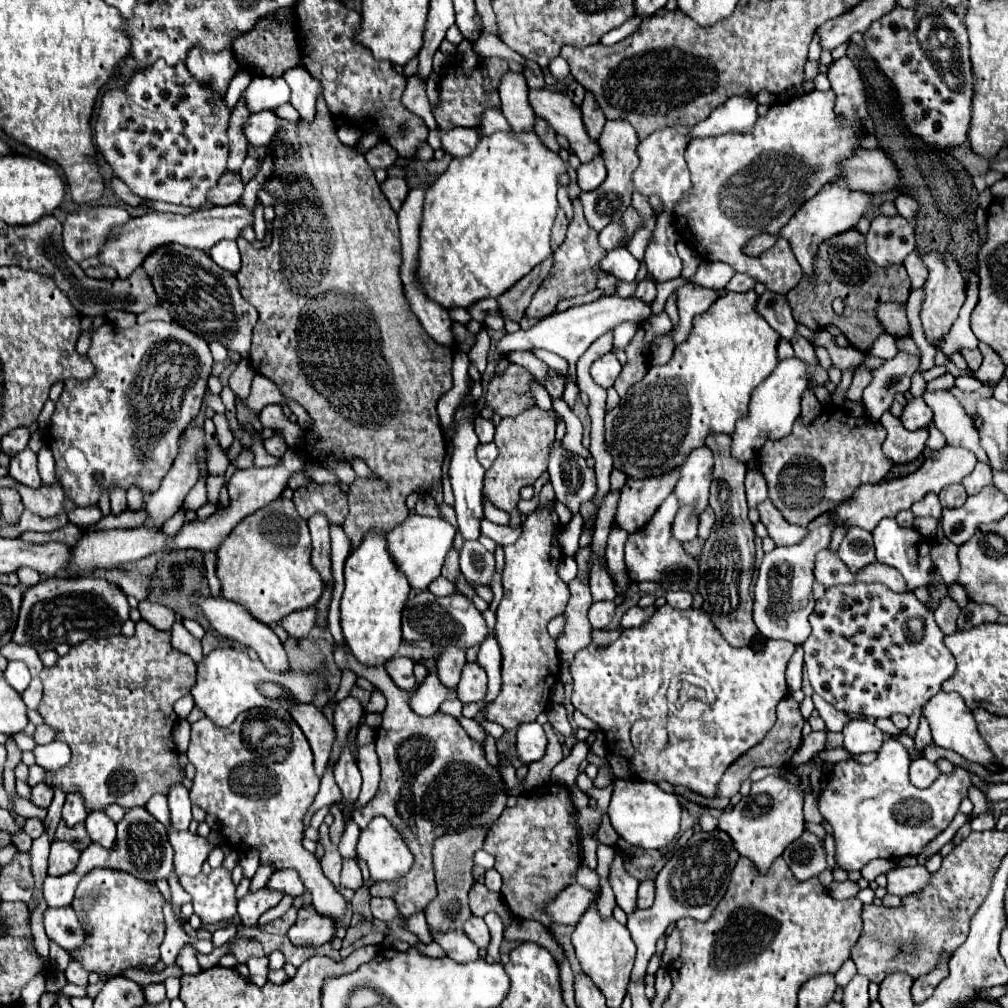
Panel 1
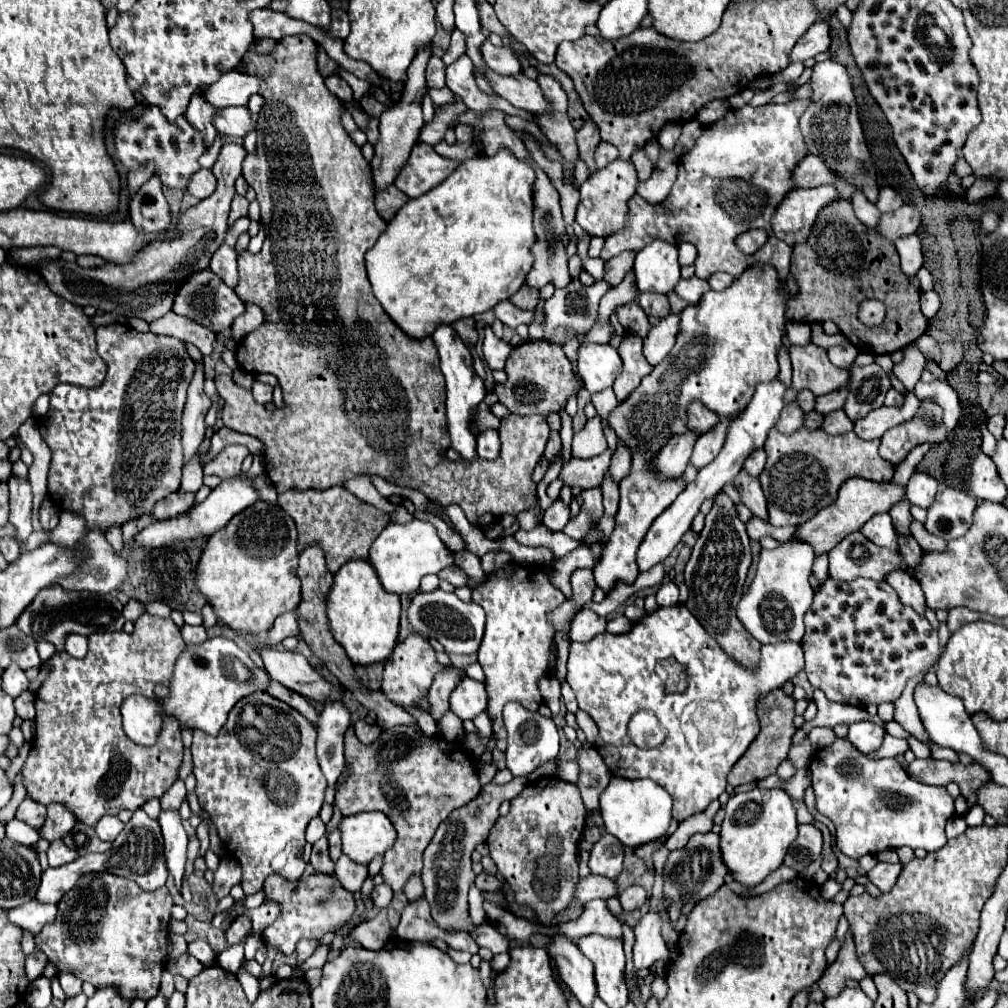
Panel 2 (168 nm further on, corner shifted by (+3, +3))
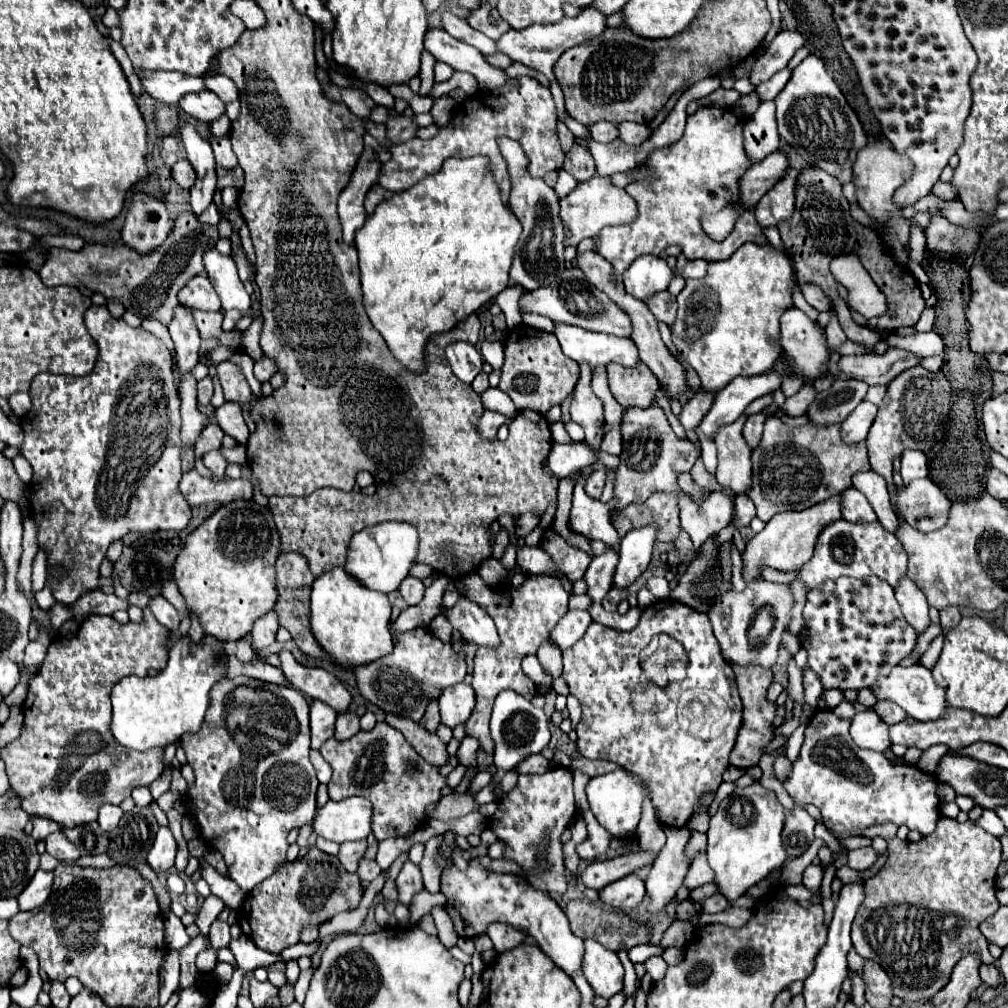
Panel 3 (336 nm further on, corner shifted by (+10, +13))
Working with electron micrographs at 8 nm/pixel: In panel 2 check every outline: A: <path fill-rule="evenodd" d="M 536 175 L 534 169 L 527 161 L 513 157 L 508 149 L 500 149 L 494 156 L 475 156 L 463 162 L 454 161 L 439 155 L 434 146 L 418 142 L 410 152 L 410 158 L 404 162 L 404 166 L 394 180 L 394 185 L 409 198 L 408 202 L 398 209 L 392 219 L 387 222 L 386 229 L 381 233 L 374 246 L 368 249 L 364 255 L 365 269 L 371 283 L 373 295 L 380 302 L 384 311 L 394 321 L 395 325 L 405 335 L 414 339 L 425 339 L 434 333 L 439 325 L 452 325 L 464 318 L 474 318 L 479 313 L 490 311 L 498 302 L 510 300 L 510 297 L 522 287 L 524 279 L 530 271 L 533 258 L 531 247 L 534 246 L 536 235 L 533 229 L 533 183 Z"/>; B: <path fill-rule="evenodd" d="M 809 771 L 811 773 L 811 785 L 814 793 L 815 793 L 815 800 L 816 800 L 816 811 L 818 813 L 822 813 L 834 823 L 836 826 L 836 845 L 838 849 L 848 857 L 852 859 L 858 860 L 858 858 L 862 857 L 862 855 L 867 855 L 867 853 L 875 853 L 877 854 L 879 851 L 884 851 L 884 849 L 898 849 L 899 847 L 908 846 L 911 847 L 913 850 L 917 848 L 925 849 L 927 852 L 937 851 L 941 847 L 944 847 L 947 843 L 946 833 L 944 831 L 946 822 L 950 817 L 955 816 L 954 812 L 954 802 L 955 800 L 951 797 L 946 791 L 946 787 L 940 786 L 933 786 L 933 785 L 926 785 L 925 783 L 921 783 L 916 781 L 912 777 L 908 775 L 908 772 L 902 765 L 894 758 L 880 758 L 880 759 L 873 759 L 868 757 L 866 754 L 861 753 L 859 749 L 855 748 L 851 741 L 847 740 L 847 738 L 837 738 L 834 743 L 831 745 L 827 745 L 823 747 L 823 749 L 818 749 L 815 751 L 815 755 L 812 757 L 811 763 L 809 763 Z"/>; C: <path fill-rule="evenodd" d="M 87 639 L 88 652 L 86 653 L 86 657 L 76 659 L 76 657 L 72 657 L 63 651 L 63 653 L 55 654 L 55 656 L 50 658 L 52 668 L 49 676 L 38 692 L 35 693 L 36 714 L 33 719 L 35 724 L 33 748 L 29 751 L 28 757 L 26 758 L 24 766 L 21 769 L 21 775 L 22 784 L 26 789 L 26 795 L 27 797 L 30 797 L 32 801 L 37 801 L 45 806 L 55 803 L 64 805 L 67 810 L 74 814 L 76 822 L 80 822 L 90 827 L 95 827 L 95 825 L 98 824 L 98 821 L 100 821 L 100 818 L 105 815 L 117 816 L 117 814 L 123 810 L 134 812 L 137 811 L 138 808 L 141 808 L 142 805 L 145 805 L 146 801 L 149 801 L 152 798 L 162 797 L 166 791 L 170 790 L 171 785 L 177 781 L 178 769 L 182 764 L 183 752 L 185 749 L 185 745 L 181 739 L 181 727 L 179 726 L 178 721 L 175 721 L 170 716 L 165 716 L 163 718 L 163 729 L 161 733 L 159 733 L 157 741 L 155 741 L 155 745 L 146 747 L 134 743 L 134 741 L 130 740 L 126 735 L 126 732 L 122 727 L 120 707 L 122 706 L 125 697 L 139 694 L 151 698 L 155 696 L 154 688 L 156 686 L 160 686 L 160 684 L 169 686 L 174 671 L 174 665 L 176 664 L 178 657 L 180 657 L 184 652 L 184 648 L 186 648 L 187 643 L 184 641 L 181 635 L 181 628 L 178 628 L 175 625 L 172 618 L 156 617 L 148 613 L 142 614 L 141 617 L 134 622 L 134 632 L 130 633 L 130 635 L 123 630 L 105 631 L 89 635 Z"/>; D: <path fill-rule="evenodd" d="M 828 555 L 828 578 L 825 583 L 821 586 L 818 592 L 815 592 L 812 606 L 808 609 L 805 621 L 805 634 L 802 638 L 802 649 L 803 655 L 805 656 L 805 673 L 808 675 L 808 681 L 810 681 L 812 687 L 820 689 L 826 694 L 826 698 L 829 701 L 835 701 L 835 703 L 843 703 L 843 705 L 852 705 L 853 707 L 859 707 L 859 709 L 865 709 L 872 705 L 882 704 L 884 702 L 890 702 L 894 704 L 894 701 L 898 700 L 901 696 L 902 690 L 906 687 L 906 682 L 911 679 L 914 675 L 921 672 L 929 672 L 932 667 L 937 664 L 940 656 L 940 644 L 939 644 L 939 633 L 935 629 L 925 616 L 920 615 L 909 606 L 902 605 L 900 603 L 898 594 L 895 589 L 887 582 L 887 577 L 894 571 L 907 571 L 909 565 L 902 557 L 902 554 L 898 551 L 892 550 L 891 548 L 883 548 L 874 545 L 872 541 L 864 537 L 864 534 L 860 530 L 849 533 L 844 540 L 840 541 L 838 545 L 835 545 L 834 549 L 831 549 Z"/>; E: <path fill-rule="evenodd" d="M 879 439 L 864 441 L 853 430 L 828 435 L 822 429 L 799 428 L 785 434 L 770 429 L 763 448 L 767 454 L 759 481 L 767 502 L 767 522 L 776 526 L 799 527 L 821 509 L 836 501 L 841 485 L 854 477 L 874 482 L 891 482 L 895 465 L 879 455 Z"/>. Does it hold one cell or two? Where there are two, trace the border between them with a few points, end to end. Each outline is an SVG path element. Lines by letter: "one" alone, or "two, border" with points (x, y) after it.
A: two, border (461, 162), (438, 184), (415, 198), (409, 198)
B: one
C: one
D: two, border (829, 578), (849, 581), (858, 577), (866, 577), (886, 582)
E: one

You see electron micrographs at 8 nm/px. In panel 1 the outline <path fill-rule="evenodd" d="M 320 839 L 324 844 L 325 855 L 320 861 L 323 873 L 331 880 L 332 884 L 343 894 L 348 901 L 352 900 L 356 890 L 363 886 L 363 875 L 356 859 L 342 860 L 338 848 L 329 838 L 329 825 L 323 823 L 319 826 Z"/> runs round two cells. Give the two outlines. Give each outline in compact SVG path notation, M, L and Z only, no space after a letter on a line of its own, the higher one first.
M323 823L319 826L320 839L318 840L322 844L324 844L325 855L323 859L320 861L323 873L325 876L331 880L332 884L343 894L345 899L348 901L352 900L355 894L354 890L346 889L340 886L340 872L342 869L342 858L338 852L338 848L332 843L329 838L329 825Z
M343 860L340 872L340 886L350 890L359 890L363 886L363 875L359 865L354 860Z

